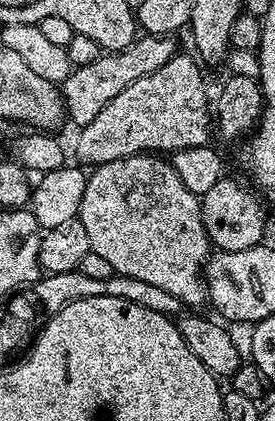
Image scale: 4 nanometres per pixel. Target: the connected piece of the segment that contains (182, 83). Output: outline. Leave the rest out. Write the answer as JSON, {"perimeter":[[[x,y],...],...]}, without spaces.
{"perimeter":[[[174,53],[168,64],[156,68],[156,72],[148,72],[148,76],[140,76],[140,80],[128,84],[128,88],[124,88],[120,96],[108,100],[108,104],[100,108],[100,113],[88,125],[77,131],[78,135],[74,138],[74,154],[72,150],[73,161],[83,167],[93,168],[137,154],[161,152],[170,156],[176,150],[207,145],[211,141],[210,102],[206,99],[206,82],[202,79],[203,67],[199,59],[193,53],[190,54]]]}

